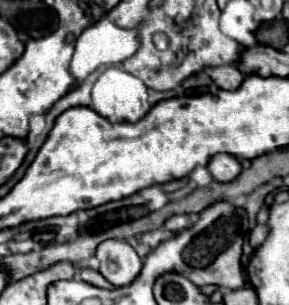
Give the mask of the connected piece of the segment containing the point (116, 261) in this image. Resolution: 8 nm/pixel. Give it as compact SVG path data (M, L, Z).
M123 239L103 241L97 247L95 257L99 259L99 273L115 287L129 285L139 275L143 265L135 249Z

